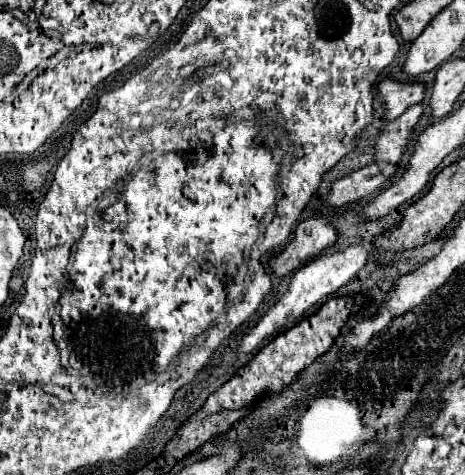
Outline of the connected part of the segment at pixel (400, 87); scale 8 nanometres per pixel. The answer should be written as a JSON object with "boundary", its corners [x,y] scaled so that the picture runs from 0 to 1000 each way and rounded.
{"boundary":[[[822,164],[813,189],[830,223],[830,253],[852,253],[873,227],[882,227],[895,215],[908,215],[916,202],[912,173],[860,173],[847,164]]]}

